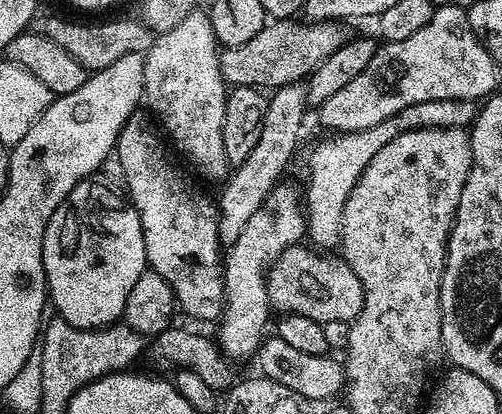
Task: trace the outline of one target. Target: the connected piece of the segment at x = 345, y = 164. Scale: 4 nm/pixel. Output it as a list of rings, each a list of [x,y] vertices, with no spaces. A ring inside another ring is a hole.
[[[438,100],[437,102],[417,102],[413,106],[405,106],[405,110],[397,110],[385,122],[377,122],[377,126],[369,126],[360,132],[344,132],[332,135],[332,140],[323,140],[311,152],[307,160],[307,192],[305,188],[305,215],[307,217],[306,235],[311,236],[310,243],[319,250],[334,249],[339,242],[339,231],[343,225],[345,202],[357,186],[357,178],[369,166],[369,158],[381,150],[393,138],[405,134],[409,130],[422,128],[462,128],[474,121],[477,104],[474,100]]]

